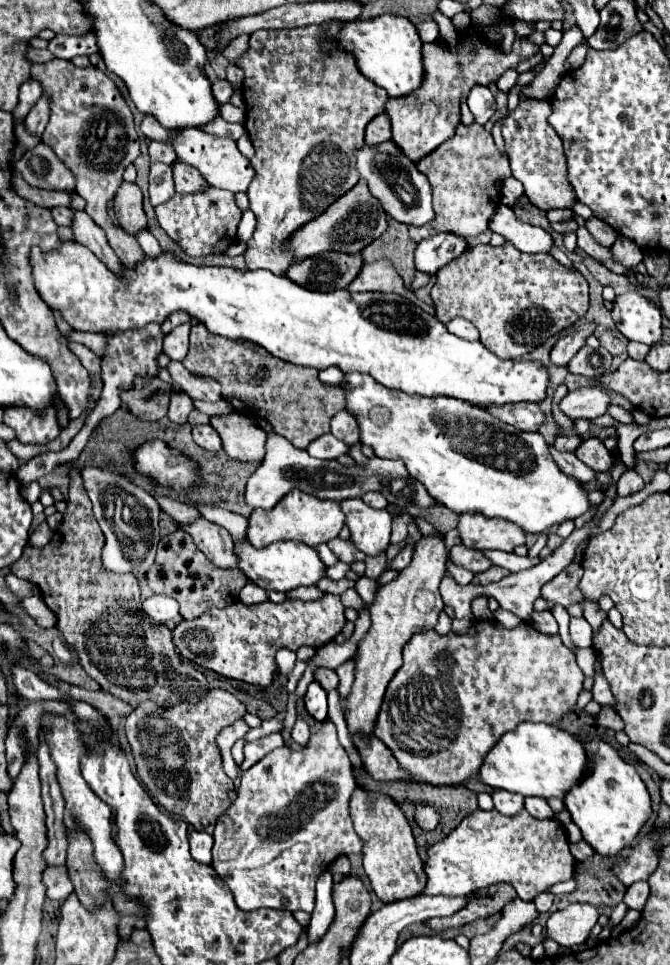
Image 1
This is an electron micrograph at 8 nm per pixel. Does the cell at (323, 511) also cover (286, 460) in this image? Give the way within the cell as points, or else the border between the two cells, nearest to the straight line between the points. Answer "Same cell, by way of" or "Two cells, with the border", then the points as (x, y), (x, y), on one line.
Two cells, with the border (255, 510), (272, 510), (286, 494), (289, 494), (289, 491), (295, 489), (302, 490), (302, 492), (311, 494), (323, 501), (338, 501), (340, 503)

